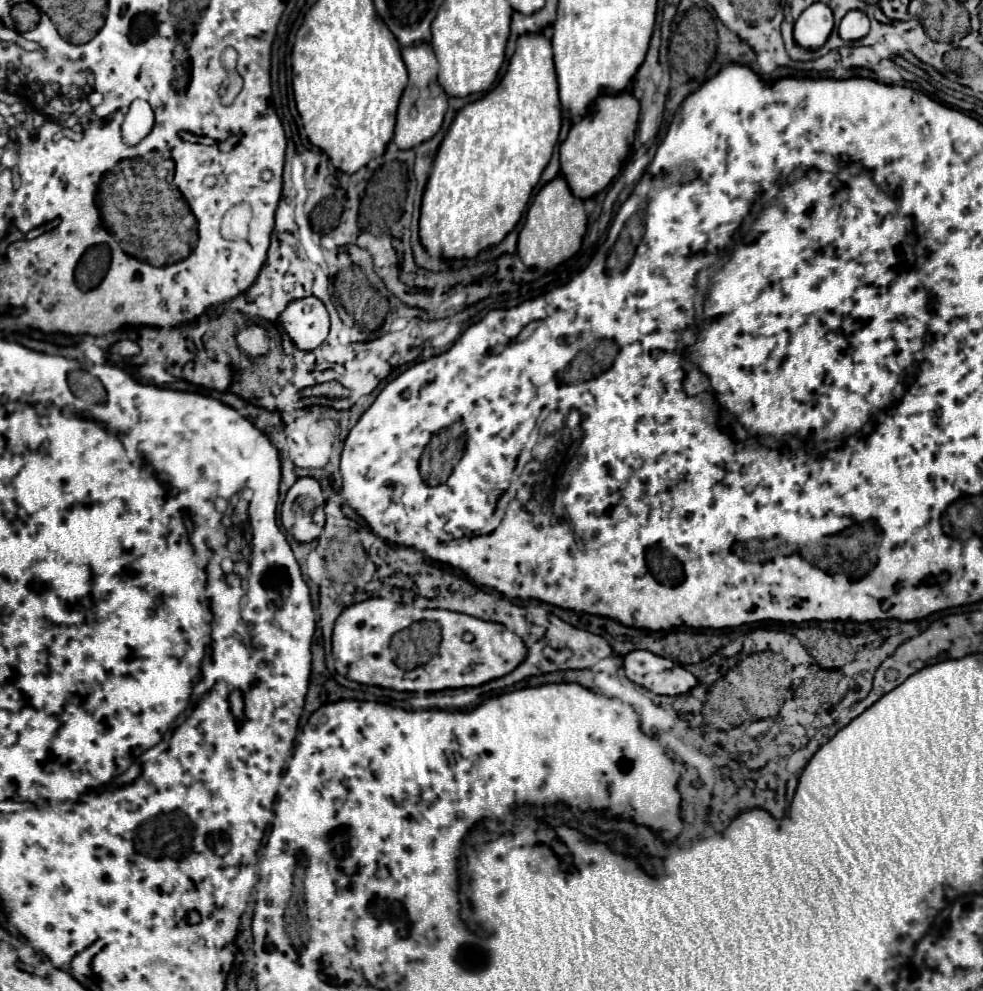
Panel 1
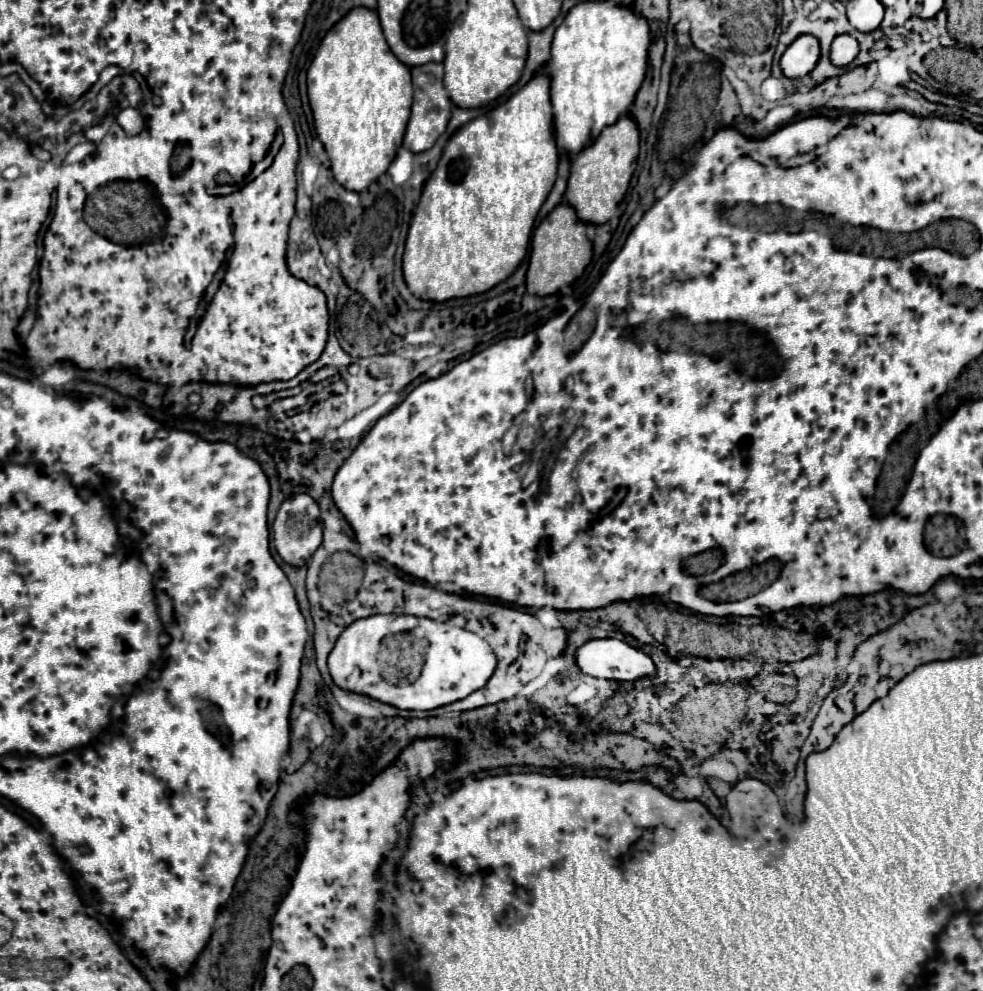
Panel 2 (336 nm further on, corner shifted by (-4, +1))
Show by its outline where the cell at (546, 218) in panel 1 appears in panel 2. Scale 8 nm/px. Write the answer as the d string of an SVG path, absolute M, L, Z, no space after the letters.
M557 204L535 228L531 238L531 258L527 268L527 292L537 296L555 294L559 288L569 286L579 278L591 260L591 242L587 238L585 222L579 220L577 212L569 204Z

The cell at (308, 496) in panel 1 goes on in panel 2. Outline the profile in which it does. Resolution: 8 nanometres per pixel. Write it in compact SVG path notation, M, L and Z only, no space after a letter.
M293 494L281 504L273 522L273 546L287 564L303 566L309 560L309 556L321 546L323 524L319 514L319 506L309 494Z

